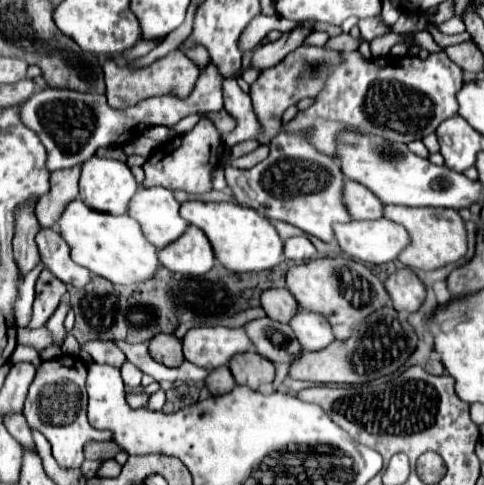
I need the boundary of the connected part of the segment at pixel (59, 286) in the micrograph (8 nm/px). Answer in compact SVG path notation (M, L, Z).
M44 269L36 281L35 291L36 296L32 307L32 319L28 323L28 329L44 327L48 317L60 305L62 295L66 293L66 285L60 279L56 279L48 269Z

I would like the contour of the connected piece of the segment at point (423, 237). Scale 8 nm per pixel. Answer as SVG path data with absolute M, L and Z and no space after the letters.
M386 205L384 217L402 225L408 233L412 243L398 255L398 259L410 267L420 271L436 271L450 263L460 261L468 251L468 233L464 219L454 209L440 209L440 207L400 207L400 205Z

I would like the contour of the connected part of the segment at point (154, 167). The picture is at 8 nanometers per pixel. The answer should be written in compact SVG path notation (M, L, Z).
M200 119L190 133L176 135L162 143L142 165L146 177L142 187L162 185L170 191L186 191L190 195L202 195L212 191L212 171L218 167L222 151L222 139L216 127L208 119Z

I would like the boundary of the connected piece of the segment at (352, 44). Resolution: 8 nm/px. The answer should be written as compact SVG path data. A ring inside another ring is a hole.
M336 35L336 37L330 37L328 39L328 43L326 43L326 47L328 49L336 49L336 51L346 51L346 49L358 49L358 45L360 45L360 41L356 41L356 39L352 39L350 35Z

